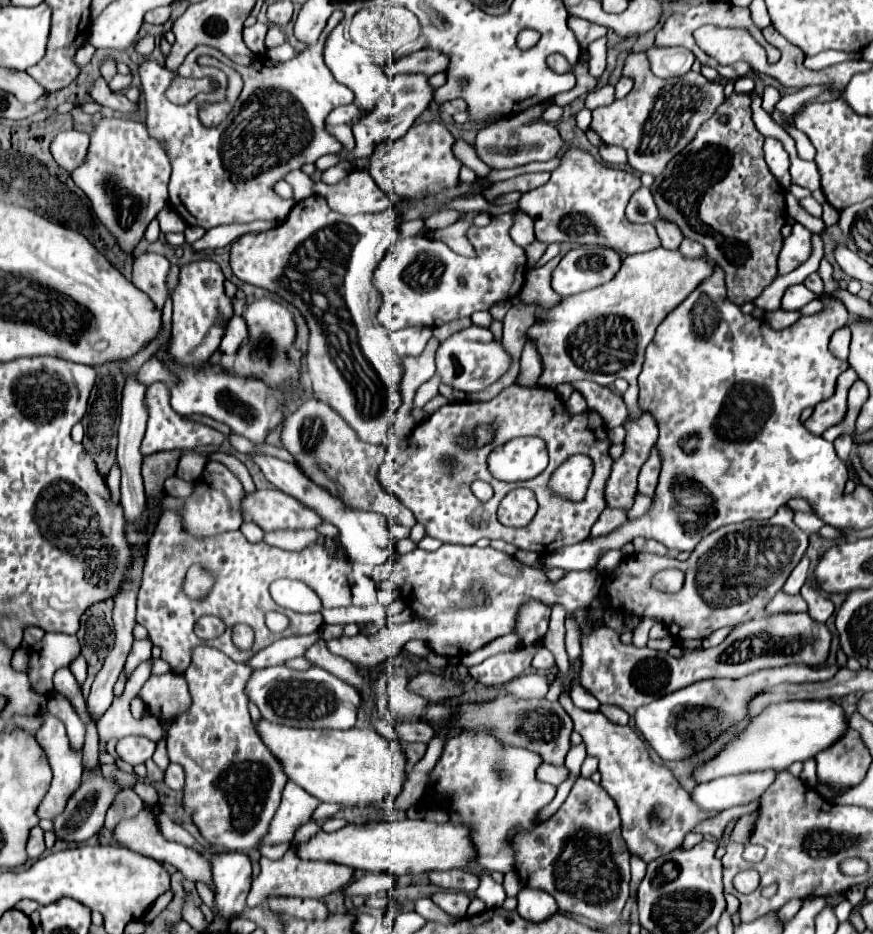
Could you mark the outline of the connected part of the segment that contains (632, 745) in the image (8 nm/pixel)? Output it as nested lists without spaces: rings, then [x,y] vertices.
[[[567,693],[559,695],[559,703],[573,719],[575,731],[583,737],[587,755],[599,759],[601,787],[615,799],[619,807],[619,815],[623,819],[623,839],[629,851],[639,855],[645,863],[651,863],[659,855],[667,855],[667,851],[681,847],[683,837],[699,821],[717,815],[701,811],[691,801],[689,793],[677,783],[673,773],[649,759],[645,743],[631,727],[611,723],[601,711],[583,711],[575,707]]]

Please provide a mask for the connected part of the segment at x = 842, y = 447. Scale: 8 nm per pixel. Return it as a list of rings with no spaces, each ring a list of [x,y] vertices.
[[[841,435],[839,439],[835,439],[835,453],[839,455],[839,459],[847,461],[849,453],[851,453],[851,447],[853,447],[851,435]]]

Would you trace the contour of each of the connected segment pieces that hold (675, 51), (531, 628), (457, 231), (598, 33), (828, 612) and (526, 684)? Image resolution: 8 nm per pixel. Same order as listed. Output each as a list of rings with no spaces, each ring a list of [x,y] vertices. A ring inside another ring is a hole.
[[[651,47],[645,51],[645,55],[653,75],[661,79],[685,75],[695,61],[693,53],[685,47]]]
[[[527,601],[519,609],[519,617],[515,623],[515,635],[519,637],[519,647],[527,647],[539,643],[549,627],[549,609],[545,603]]]
[[[477,211],[467,213],[467,215],[465,215],[461,221],[457,221],[455,225],[451,225],[451,227],[447,227],[447,229],[441,229],[441,231],[433,231],[433,237],[435,237],[435,239],[443,239],[457,255],[463,255],[463,257],[475,255],[471,243],[465,239],[465,231],[467,231],[467,227],[471,227],[475,215],[477,215]]]
[[[573,15],[569,17],[569,27],[575,33],[581,49],[587,49],[587,45],[593,43],[595,39],[599,39],[599,37],[605,37],[605,29],[601,25],[579,17],[573,17]]]
[[[807,581],[801,589],[801,597],[807,601],[809,609],[807,613],[815,619],[815,621],[827,621],[831,615],[833,615],[833,603],[821,593],[815,589],[815,583],[813,581]]]
[[[529,673],[529,675],[519,675],[517,679],[503,683],[503,685],[491,685],[493,689],[503,687],[507,695],[513,695],[517,699],[539,699],[547,693],[549,685],[545,675],[537,675],[537,673]]]

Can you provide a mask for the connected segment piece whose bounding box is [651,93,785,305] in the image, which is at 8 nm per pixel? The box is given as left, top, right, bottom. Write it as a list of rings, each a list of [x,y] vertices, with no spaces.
[[[733,93],[719,105],[719,111],[699,127],[695,139],[671,159],[661,181],[655,181],[651,187],[659,217],[675,223],[683,237],[701,243],[707,255],[723,267],[727,297],[735,305],[753,301],[777,277],[777,255],[783,247],[779,231],[785,225],[785,191],[765,163],[763,141],[765,137],[753,127],[749,95]]]

